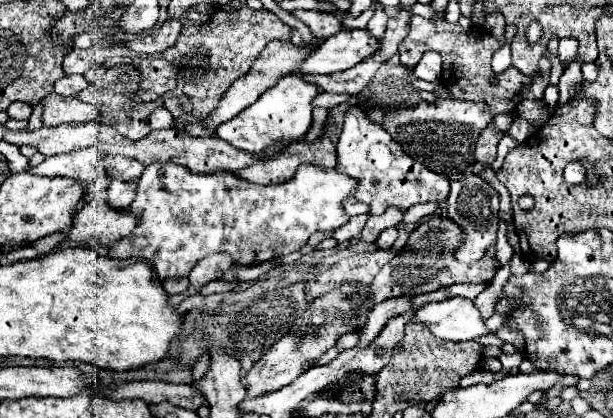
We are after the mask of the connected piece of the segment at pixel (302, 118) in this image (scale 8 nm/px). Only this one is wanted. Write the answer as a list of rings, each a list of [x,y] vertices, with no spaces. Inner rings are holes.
[[[294,75],[280,77],[280,81],[274,87],[270,87],[266,93],[262,93],[262,97],[258,97],[258,101],[250,105],[250,109],[238,113],[238,117],[232,117],[230,121],[226,121],[226,125],[220,125],[216,135],[222,141],[234,145],[236,149],[250,153],[262,153],[268,145],[276,145],[282,139],[298,141],[302,135],[306,135],[306,131],[312,125],[310,103],[316,95],[318,95],[316,85],[304,83]]]

